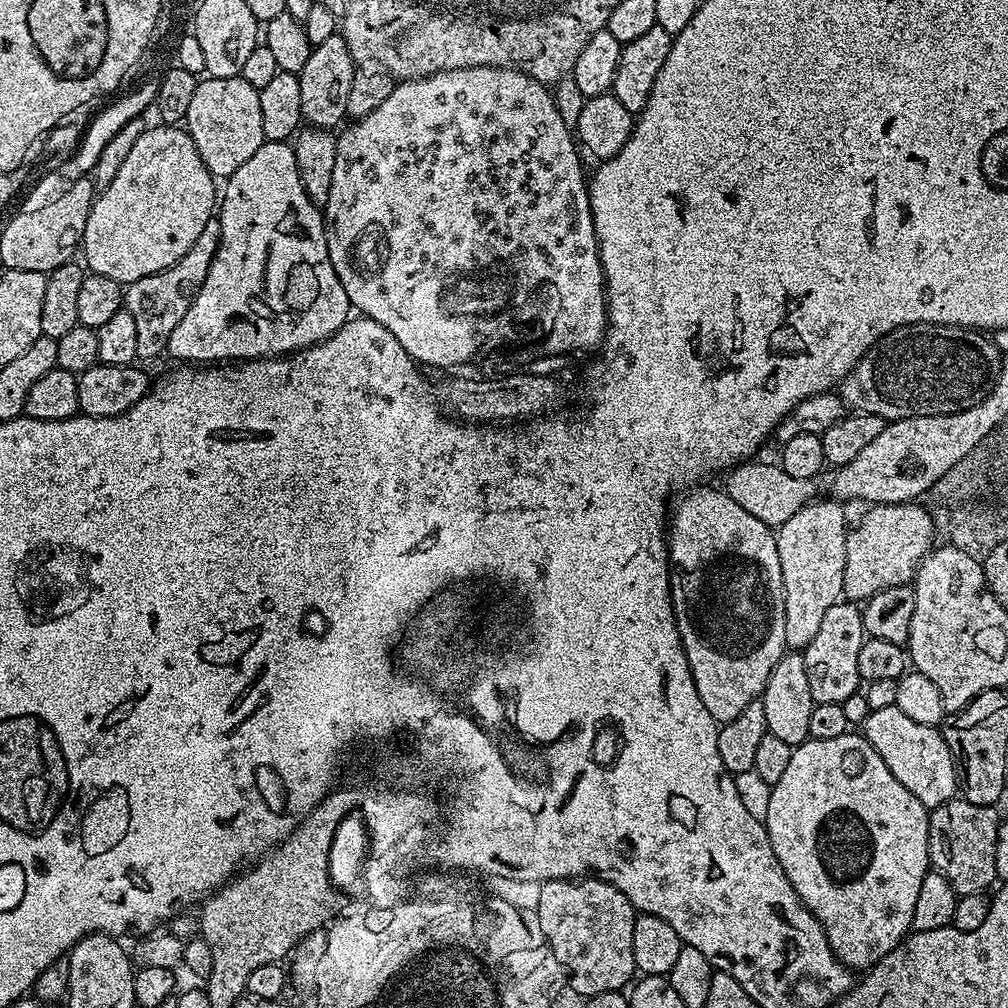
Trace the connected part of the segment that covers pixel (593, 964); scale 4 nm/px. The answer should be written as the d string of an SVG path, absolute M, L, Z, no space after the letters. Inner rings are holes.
M595 878L546 880L539 885L538 891L540 893L536 896L534 919L542 926L545 937L556 936L554 956L566 973L567 987L572 992L574 990L578 995L584 996L583 998L627 989L637 975L634 962L634 922L638 913L626 896L614 885Z

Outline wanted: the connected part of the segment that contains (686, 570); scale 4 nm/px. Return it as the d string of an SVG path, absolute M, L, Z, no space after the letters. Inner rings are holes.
M698 488L698 494L692 498L692 508L696 508L696 512L690 514L694 516L682 516L682 510L678 514L671 514L666 540L672 608L676 611L676 625L684 643L684 653L692 671L694 686L698 686L698 698L702 698L706 710L710 710L717 722L723 722L738 718L738 714L742 714L750 702L760 699L788 643L776 532L766 522L758 522L754 514L742 510L742 506L738 506L738 502L734 502L734 498L730 498L727 492L716 488Z

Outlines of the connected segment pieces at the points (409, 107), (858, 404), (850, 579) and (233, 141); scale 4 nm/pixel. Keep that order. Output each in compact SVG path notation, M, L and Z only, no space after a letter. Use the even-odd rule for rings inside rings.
M445 68L443 72L435 72L429 76L417 76L415 80L399 81L393 87L390 98L386 98L374 110L370 110L370 114L359 117L353 124L356 124L353 128L345 127L345 132L336 136L334 182L330 182L330 198L322 206L324 226L328 234L328 261L334 266L334 274L338 274L338 282L342 282L342 290L346 290L349 305L359 315L368 316L374 322L386 326L386 330L390 330L390 334L394 334L394 338L402 342L402 346L411 356L423 357L423 360L435 361L438 365L452 364L453 361L468 356L475 347L475 333L471 332L468 323L461 323L453 328L453 320L446 320L441 316L440 308L434 308L437 304L435 294L440 292L442 281L451 272L488 264L497 257L508 259L509 256L514 256L518 257L521 276L534 274L551 277L556 287L560 288L560 296L564 296L564 304L580 304L580 276L588 276L588 272L596 276L596 288L600 288L600 270L603 266L600 265L600 251L596 245L594 218L588 197L589 181L586 179L586 172L584 176L583 166L580 165L581 149L573 129L564 121L558 110L555 95L545 85L514 68ZM412 200L424 200L424 204L432 204L432 208L444 208L444 216L448 216L448 220L432 220L432 228L424 228L424 232L416 236L416 260L412 260ZM416 316L420 320L426 319L427 316L434 317L439 326L416 328Z
M907 324L890 334L886 334L854 365L848 377L838 386L838 395L844 399L844 403L848 405L849 409L880 416L885 422L901 420L902 418L914 418L915 416L949 416L950 414L958 414L962 410L970 410L970 406L978 406L978 402L982 402L992 395L996 379L1000 373L1001 359L1002 353L994 347L991 339L983 331L959 328L949 324Z
M923 503L880 504L867 511L847 533L843 595L852 602L869 600L890 586L912 584L920 561L928 557L934 547L932 539L938 536L933 513Z
M239 75L234 78L208 76L201 79L194 90L190 110L186 110L186 130L213 177L227 178L266 142L262 134L260 89L250 86L250 82Z

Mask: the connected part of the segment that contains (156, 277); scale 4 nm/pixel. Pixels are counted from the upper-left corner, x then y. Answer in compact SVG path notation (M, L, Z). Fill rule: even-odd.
M212 219L206 222L202 234L194 241L194 246L174 266L166 266L146 278L138 278L138 282L124 288L123 307L127 308L134 318L138 334L138 357L141 361L152 360L155 356L164 356L170 334L178 322L182 322L186 310L190 310L190 302L202 290L202 282L206 282L206 274L210 274L210 262L214 262L216 251L220 245L220 222Z

